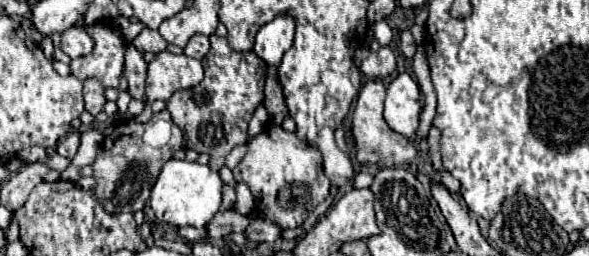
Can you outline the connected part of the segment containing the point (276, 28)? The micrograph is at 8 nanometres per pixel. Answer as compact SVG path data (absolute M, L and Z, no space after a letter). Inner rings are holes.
M278 16L274 18L270 24L264 24L258 34L256 34L256 42L254 42L254 52L272 66L278 66L284 52L292 46L294 40L294 20L292 16Z

